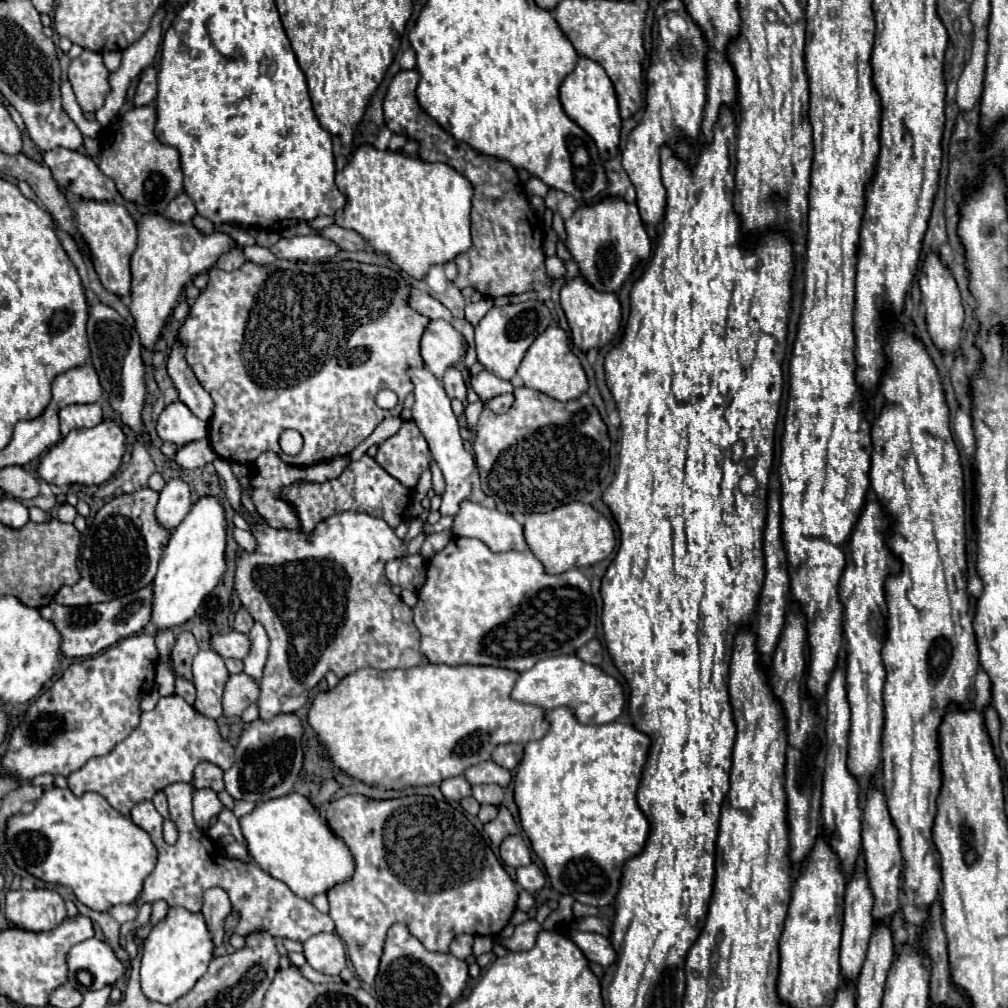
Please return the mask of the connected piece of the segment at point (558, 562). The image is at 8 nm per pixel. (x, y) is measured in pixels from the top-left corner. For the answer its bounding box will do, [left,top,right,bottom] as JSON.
[523,501,615,575]

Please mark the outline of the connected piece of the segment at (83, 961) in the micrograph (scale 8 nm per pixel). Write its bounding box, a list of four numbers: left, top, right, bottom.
[67,939,123,991]

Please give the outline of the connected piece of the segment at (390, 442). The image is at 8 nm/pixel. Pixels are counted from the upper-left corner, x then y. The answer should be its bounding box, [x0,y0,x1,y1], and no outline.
[377,421,429,487]

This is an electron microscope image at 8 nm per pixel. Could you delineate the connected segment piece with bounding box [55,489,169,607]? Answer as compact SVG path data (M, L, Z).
M139 489L133 495L119 495L105 503L87 529L81 551L81 579L71 587L61 587L55 595L59 605L93 605L135 593L153 583L159 557L169 541L169 531L155 519L159 493Z

